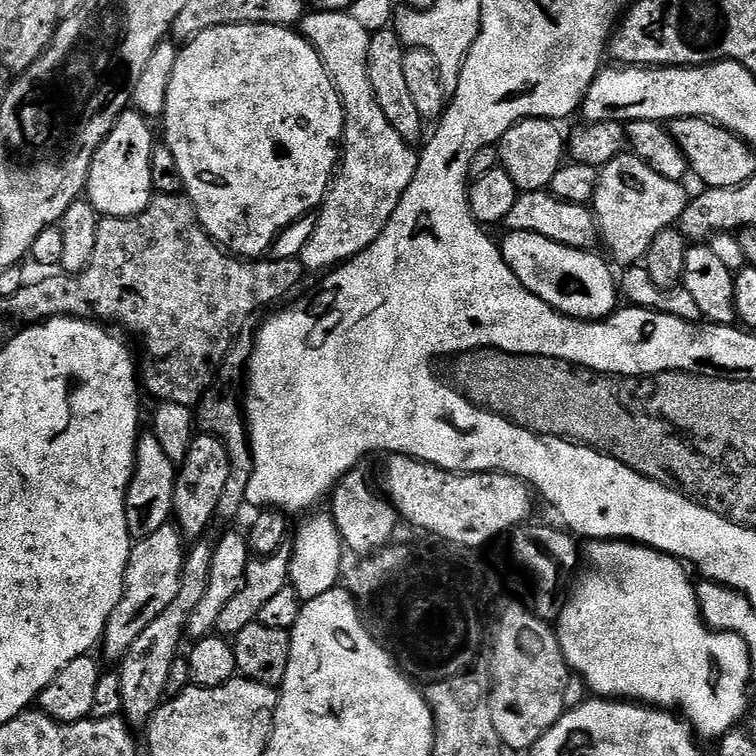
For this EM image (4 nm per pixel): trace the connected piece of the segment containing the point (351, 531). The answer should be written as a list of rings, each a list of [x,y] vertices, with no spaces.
[[[362,468],[352,469],[343,477],[333,489],[331,517],[340,532],[340,537],[349,553],[356,553],[357,557],[374,555],[383,550],[393,541],[393,534],[400,523],[399,513],[383,497],[372,492],[368,478]]]

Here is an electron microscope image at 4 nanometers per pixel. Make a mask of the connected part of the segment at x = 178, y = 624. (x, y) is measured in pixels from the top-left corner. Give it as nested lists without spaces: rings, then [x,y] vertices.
[[[197,541],[187,551],[183,566],[182,582],[179,584],[177,597],[174,598],[174,601],[170,602],[169,606],[166,606],[165,610],[154,622],[150,622],[150,625],[142,630],[142,634],[138,634],[134,646],[130,646],[130,650],[126,650],[123,660],[119,661],[118,671],[120,673],[120,681],[122,682],[122,716],[133,729],[143,729],[166,699],[168,691],[166,681],[170,678],[170,666],[174,666],[174,662],[181,655],[180,643],[186,640],[189,615],[194,612],[199,602],[202,602],[202,597],[206,594],[206,587],[209,585],[210,562],[213,560],[214,546],[211,541],[209,543],[206,541]]]

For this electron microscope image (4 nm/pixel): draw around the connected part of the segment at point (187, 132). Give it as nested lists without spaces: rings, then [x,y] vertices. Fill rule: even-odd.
[[[243,24],[242,26],[214,26],[194,39],[187,41],[177,51],[174,74],[170,74],[170,90],[166,90],[166,106],[162,117],[164,123],[163,143],[170,146],[178,171],[182,173],[184,192],[200,219],[200,224],[217,244],[229,253],[241,258],[260,258],[276,240],[283,228],[303,218],[307,212],[315,213],[324,202],[324,195],[332,187],[338,171],[344,139],[344,102],[341,100],[318,50],[295,27],[266,26],[265,24]]]

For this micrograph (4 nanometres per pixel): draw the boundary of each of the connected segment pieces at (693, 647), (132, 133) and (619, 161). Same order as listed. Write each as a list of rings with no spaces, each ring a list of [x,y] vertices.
[[[593,540],[583,549],[583,563],[588,563],[588,569],[579,573],[576,585],[571,585],[572,593],[563,601],[560,616],[554,623],[556,637],[560,643],[560,649],[569,669],[575,675],[581,676],[587,682],[589,689],[597,697],[623,700],[625,702],[639,702],[649,706],[659,706],[665,710],[679,710],[683,719],[692,725],[692,731],[697,737],[705,736],[713,742],[719,741],[729,730],[735,729],[736,724],[748,712],[748,683],[752,680],[752,668],[754,661],[750,658],[750,650],[744,639],[733,632],[717,632],[705,624],[700,614],[698,598],[696,597],[696,584],[688,577],[689,569],[674,556],[667,556],[653,548],[647,548],[644,544],[634,544],[627,540]]]
[[[129,110],[114,122],[110,134],[98,146],[94,162],[90,162],[90,174],[86,199],[101,217],[137,216],[150,206],[152,183],[150,182],[150,154],[154,137],[149,117]]]
[[[624,154],[616,156],[599,169],[600,178],[590,205],[599,239],[608,247],[607,255],[617,265],[636,264],[639,260],[641,263],[652,245],[652,239],[679,221],[690,199],[690,193],[683,188],[685,185],[681,181],[662,178],[662,174],[654,171],[649,164],[628,164],[626,157]]]

